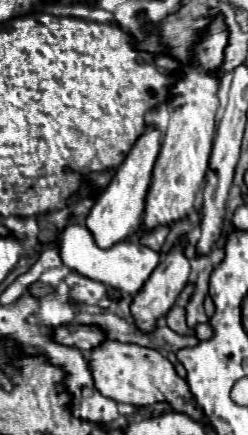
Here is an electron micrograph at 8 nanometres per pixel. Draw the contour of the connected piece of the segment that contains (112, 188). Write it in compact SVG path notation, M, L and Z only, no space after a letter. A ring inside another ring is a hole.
M148 129L136 141L132 151L126 155L124 163L118 167L108 187L96 195L96 201L86 217L86 227L90 227L90 233L94 235L94 241L98 243L98 247L112 247L114 243L126 239L138 229L142 221L144 199L146 199L146 191L152 179L152 167L156 163L158 151L160 151L160 133L158 129Z

